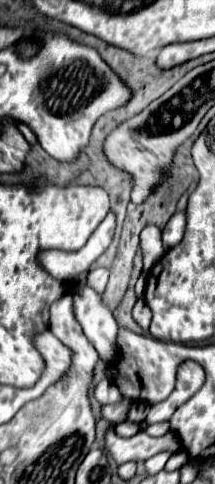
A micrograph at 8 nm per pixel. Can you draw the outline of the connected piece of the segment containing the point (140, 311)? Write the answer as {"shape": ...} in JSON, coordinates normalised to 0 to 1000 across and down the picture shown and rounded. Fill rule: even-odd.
{"shape":[[[642,618],[642,622],[633,622],[633,630],[623,630],[614,640],[614,653],[633,659],[642,671],[660,671],[660,680],[688,680],[688,676],[698,676],[707,643],[698,643],[698,634],[679,630],[670,618]]]}

